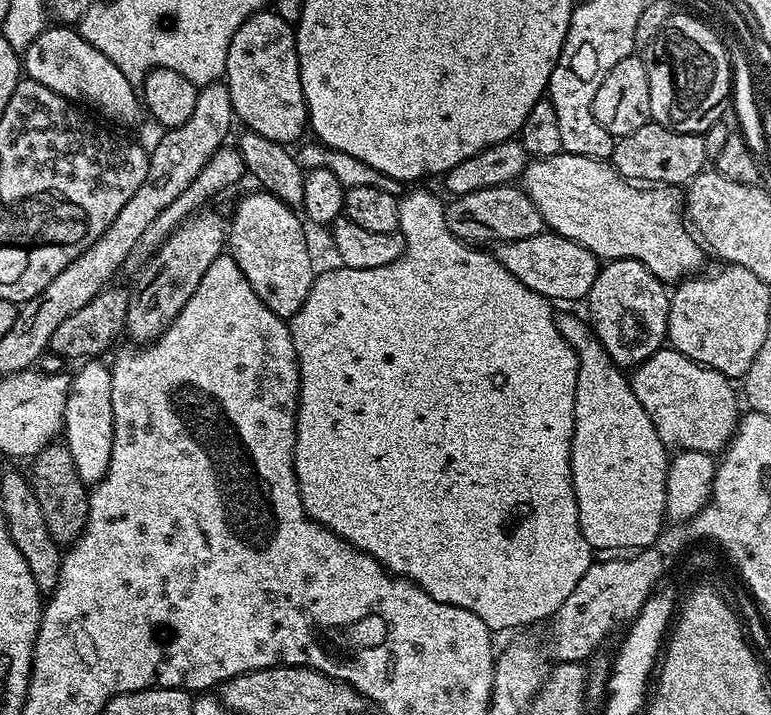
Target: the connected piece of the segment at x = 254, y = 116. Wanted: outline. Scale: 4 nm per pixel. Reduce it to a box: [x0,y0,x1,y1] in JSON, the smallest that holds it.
[223,10,309,146]

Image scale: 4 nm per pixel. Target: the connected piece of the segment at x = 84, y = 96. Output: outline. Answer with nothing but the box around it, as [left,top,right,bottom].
[22,27,142,125]

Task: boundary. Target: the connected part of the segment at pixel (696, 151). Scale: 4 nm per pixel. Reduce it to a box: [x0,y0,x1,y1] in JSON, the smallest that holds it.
[610,122,707,186]

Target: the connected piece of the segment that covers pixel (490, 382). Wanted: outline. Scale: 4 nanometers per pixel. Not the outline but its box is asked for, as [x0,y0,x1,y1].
[290,186,594,634]

